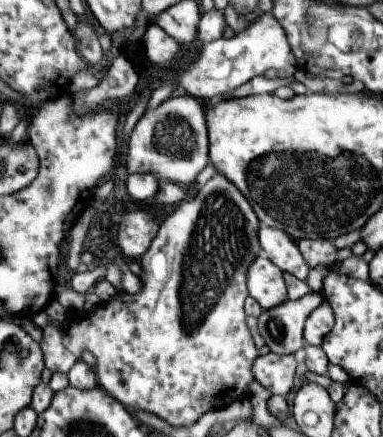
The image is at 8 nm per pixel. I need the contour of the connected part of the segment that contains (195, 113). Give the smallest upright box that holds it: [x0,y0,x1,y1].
[122,95,208,191]

